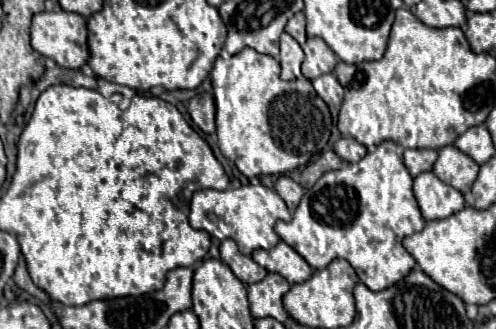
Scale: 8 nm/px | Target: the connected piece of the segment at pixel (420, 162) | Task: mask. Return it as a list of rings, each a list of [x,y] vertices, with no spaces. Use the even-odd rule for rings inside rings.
[[[404,150],[404,154],[402,154],[404,166],[408,168],[408,172],[412,176],[418,176],[422,172],[430,172],[436,158],[438,158],[436,150]]]

